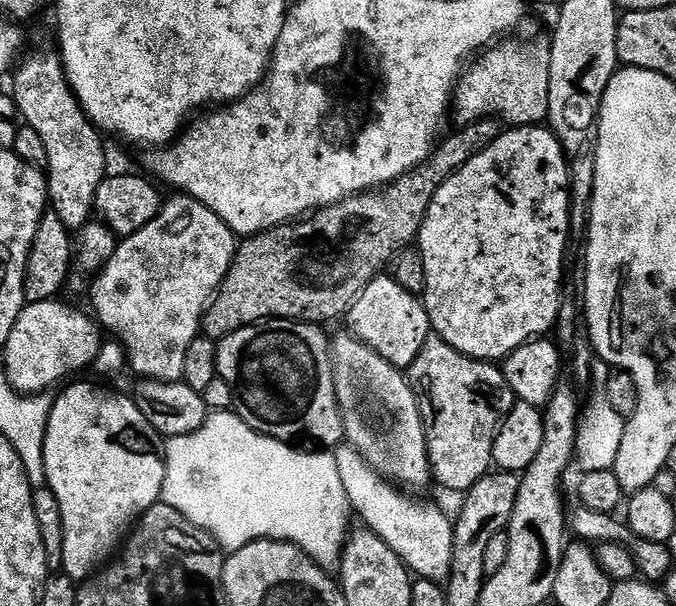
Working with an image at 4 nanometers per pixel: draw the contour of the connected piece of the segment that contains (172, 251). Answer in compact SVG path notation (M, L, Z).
M176 194L169 204L167 201L166 216L167 212L168 224L153 222L142 232L123 237L117 243L110 262L93 279L90 297L96 307L95 319L117 335L115 337L126 351L127 363L137 372L137 377L175 384L184 379L186 350L190 350L190 342L201 335L204 313L236 258L238 237L222 218L218 218L218 214L214 214L214 210L210 210L210 206L193 196Z

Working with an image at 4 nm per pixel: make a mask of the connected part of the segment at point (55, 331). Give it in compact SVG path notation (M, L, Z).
M53 298L50 300L43 300L42 302L38 302L37 304L25 303L24 308L20 311L20 317L18 318L18 322L14 322L14 330L10 330L10 338L6 342L6 346L2 349L2 362L6 366L6 370L8 371L8 377L10 378L10 382L13 384L15 388L18 389L19 392L25 394L44 394L49 390L48 388L52 388L55 386L59 380L67 381L69 378L67 376L72 376L75 372L80 372L84 367L91 365L93 361L95 361L96 356L100 353L100 346L102 343L102 337L100 337L101 329L98 327L97 321L93 319L91 315L88 316L84 312L79 312L76 308L71 308L68 304L59 304L61 301L59 299Z

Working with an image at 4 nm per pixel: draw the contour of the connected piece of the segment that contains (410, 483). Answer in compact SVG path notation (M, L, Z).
M345 334L331 341L332 369L340 414L344 417L347 443L356 448L385 480L404 480L403 487L412 494L424 494L430 484L426 441L428 430L420 401L407 375L394 367L382 354L366 346L357 336Z

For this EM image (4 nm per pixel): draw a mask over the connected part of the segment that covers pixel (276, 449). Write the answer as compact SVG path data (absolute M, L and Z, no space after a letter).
M229 410L226 412L212 412L209 415L208 419L205 420L204 425L199 428L197 432L191 432L190 434L186 434L185 436L173 436L171 439L167 441L166 444L166 463L168 469L166 470L166 478L164 479L164 494L162 497L163 503L169 504L174 510L178 510L183 516L186 517L190 522L194 522L200 528L205 528L211 536L213 536L217 542L220 544L221 549L225 553L231 554L233 552L237 552L238 550L242 550L242 546L246 546L250 542L254 542L255 540L263 540L265 538L270 540L287 540L289 544L297 544L300 549L303 550L309 558L316 564L319 564L321 568L325 570L332 570L339 565L340 555L344 552L344 541L348 539L350 535L350 527L348 528L348 515L351 517L353 515L354 509L351 504L348 503L348 495L346 494L346 486L342 486L342 478L338 474L338 462L336 461L335 455L331 451L328 450L312 450L316 452L304 452L308 450L301 450L299 447L293 446L291 444L283 444L280 440L275 440L274 438L270 438L269 436L263 436L261 432L255 432L254 429L242 419L241 416L237 416L235 411Z

